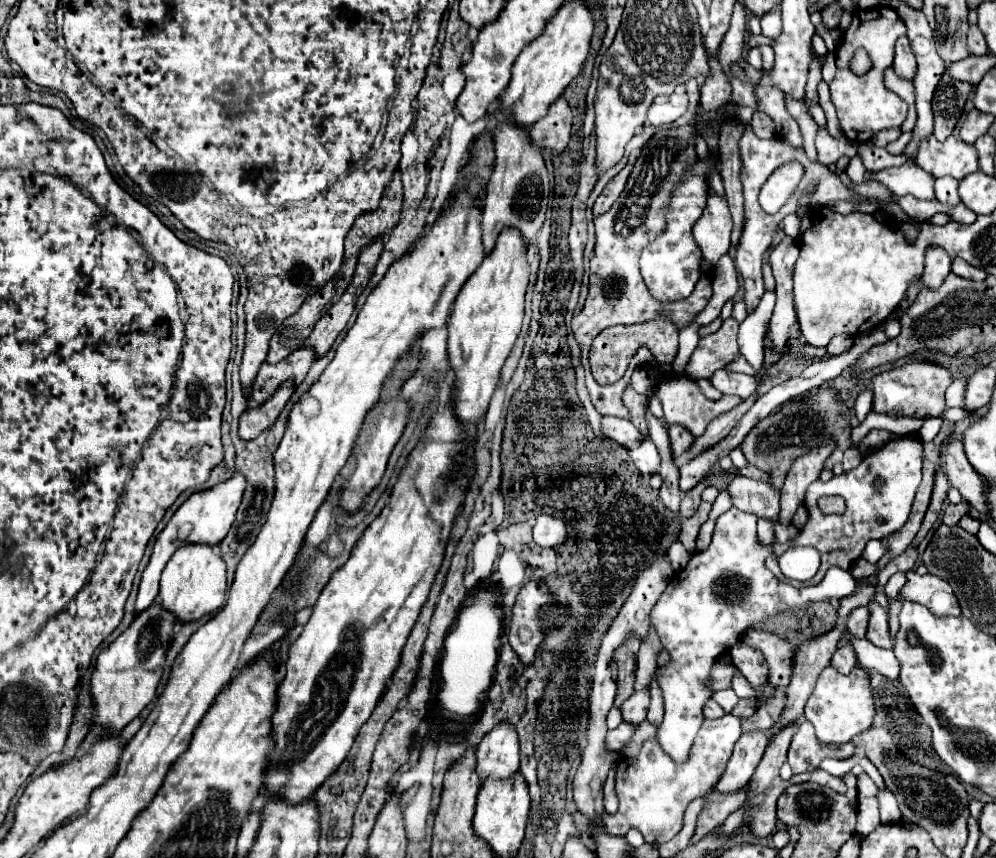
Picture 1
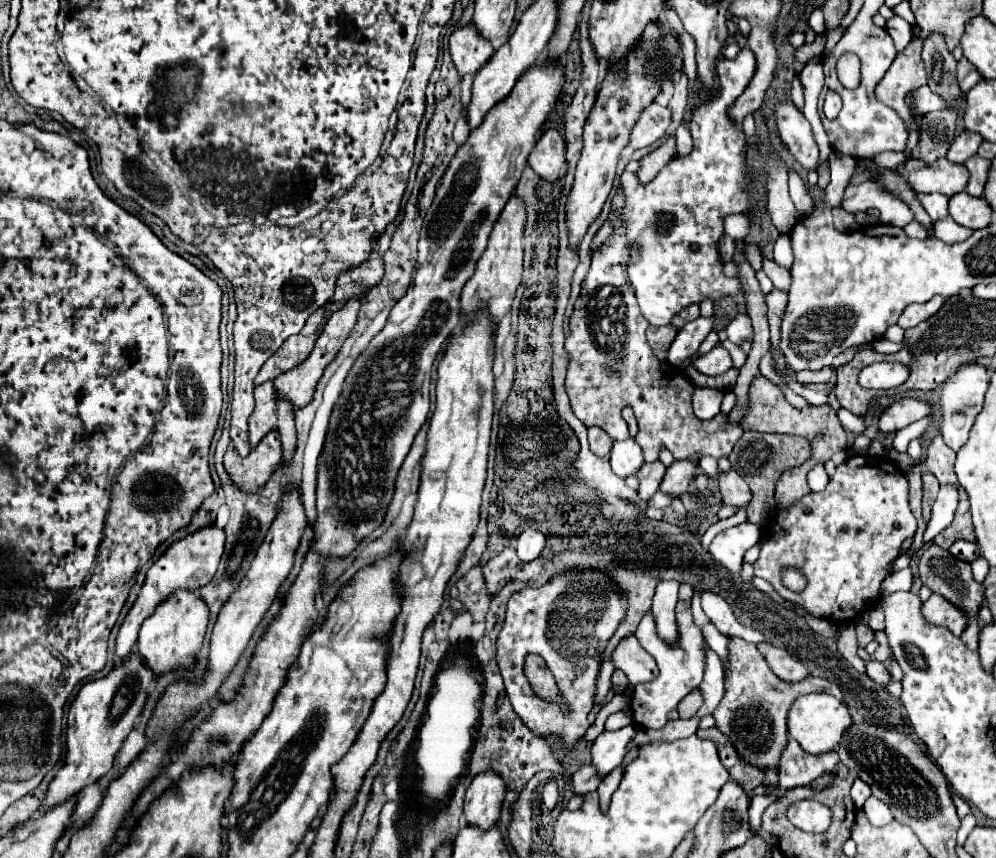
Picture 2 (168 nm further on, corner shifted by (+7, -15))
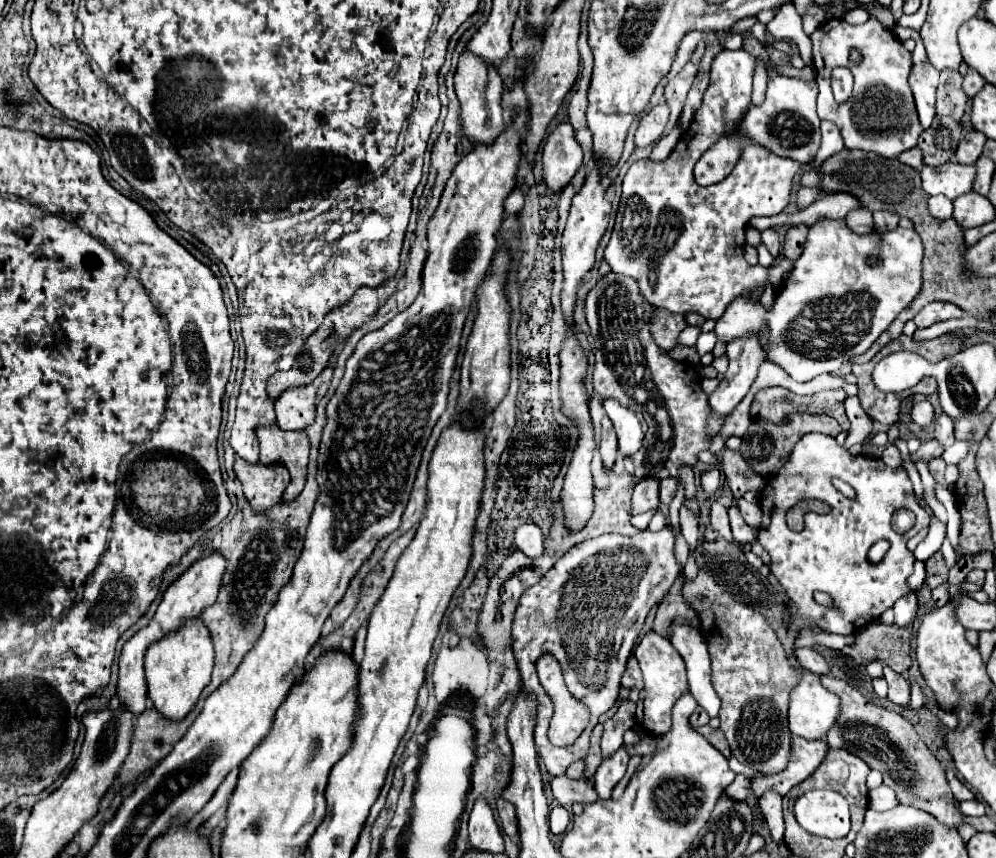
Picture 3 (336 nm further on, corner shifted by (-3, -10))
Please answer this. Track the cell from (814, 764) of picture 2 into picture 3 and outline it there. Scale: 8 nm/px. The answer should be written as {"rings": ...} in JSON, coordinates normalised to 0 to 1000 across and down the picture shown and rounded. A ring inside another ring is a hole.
{"rings":[[[794,860],[794,888],[790,897],[778,902],[778,904],[766,904],[754,909],[756,923],[760,930],[772,921],[778,918],[784,928],[788,928],[796,916],[810,909],[828,886],[832,876],[832,867],[828,862],[808,862],[808,860]]]}

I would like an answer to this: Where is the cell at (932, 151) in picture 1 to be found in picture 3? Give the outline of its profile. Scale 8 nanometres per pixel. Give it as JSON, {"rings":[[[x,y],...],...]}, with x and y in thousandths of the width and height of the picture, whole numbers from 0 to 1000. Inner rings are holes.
{"rings":[[[949,189],[947,193],[925,196],[927,221],[933,228],[949,226],[951,231],[959,233],[965,226],[971,226],[977,219],[979,210],[979,193],[969,193],[963,189]]]}

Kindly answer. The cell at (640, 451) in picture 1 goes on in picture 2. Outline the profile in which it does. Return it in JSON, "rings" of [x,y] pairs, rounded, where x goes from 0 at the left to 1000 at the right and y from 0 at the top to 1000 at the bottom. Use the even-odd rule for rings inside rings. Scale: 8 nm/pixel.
{"rings":[[[628,512],[628,514],[615,514],[613,521],[613,547],[621,556],[636,554],[644,547],[646,542],[646,528],[644,521],[640,519],[638,512]]]}

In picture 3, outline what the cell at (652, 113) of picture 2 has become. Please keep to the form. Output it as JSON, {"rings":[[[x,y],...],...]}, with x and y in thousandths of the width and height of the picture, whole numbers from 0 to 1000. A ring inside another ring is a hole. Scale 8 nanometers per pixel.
{"rings":[[[670,121],[654,126],[638,154],[638,168],[640,170],[658,168],[666,159],[670,142],[672,142],[672,124]]]}

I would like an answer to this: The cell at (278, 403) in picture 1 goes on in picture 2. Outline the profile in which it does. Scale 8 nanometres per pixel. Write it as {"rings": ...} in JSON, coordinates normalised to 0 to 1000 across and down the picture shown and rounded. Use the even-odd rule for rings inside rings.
{"rings":[[[272,502],[260,519],[250,528],[250,533],[240,533],[236,523],[230,523],[224,535],[226,549],[232,561],[246,575],[258,575],[262,565],[280,547],[282,542],[282,514],[276,502]]]}

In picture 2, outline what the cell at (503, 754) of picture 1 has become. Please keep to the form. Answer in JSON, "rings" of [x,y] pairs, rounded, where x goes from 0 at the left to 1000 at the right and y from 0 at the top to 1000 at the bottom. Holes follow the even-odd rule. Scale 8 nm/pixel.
{"rings":[[[495,899],[479,903],[467,927],[467,957],[489,969],[501,955],[505,929],[507,915],[501,903]]]}

